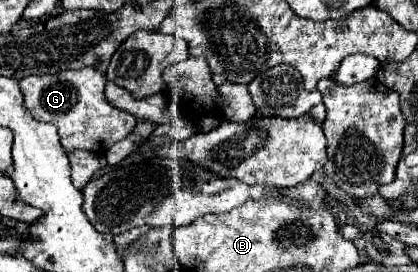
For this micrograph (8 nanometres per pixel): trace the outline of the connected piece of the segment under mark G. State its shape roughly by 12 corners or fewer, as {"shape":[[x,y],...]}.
{"shape":[[93,67],[19,83],[65,151],[105,153],[135,127]]}

